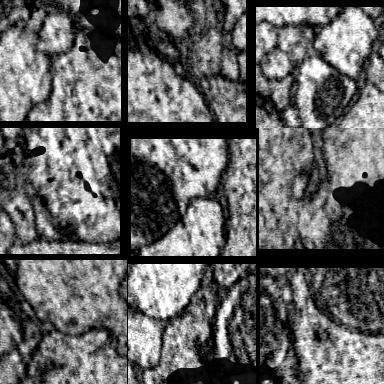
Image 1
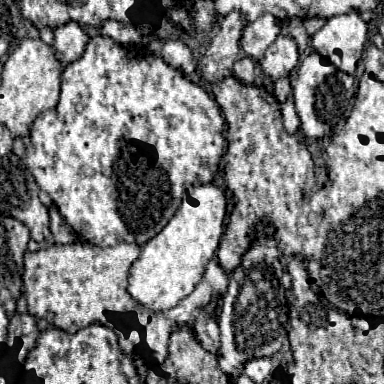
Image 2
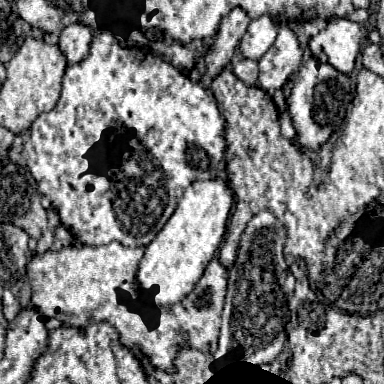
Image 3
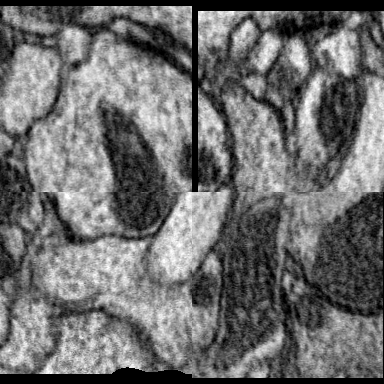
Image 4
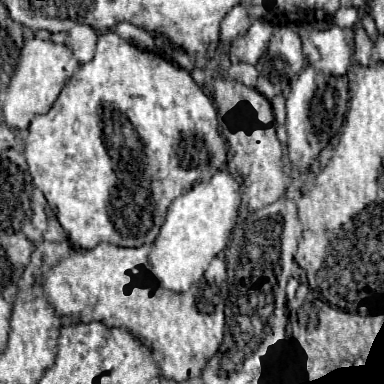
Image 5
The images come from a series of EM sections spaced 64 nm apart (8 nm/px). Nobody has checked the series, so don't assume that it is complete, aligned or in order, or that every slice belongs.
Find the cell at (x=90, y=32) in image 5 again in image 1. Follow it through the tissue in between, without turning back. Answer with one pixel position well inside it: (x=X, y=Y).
(x=57, y=38)

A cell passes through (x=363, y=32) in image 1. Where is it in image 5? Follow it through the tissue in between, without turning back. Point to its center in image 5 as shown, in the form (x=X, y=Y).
(x=328, y=54)

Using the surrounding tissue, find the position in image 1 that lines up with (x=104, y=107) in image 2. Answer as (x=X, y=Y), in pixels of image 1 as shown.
(x=99, y=95)

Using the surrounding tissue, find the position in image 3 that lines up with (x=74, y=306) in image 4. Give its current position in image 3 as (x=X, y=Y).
(x=74, y=318)

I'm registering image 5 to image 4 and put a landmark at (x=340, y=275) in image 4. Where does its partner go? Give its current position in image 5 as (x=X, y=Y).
(x=343, y=278)

